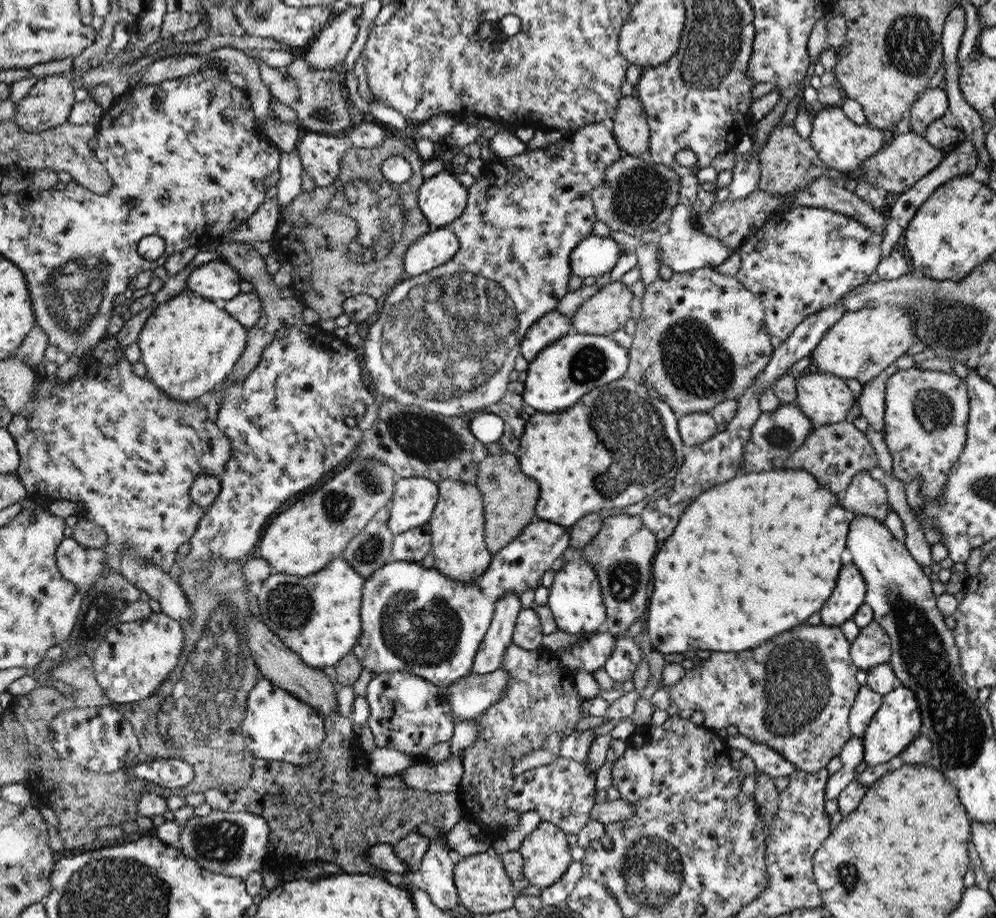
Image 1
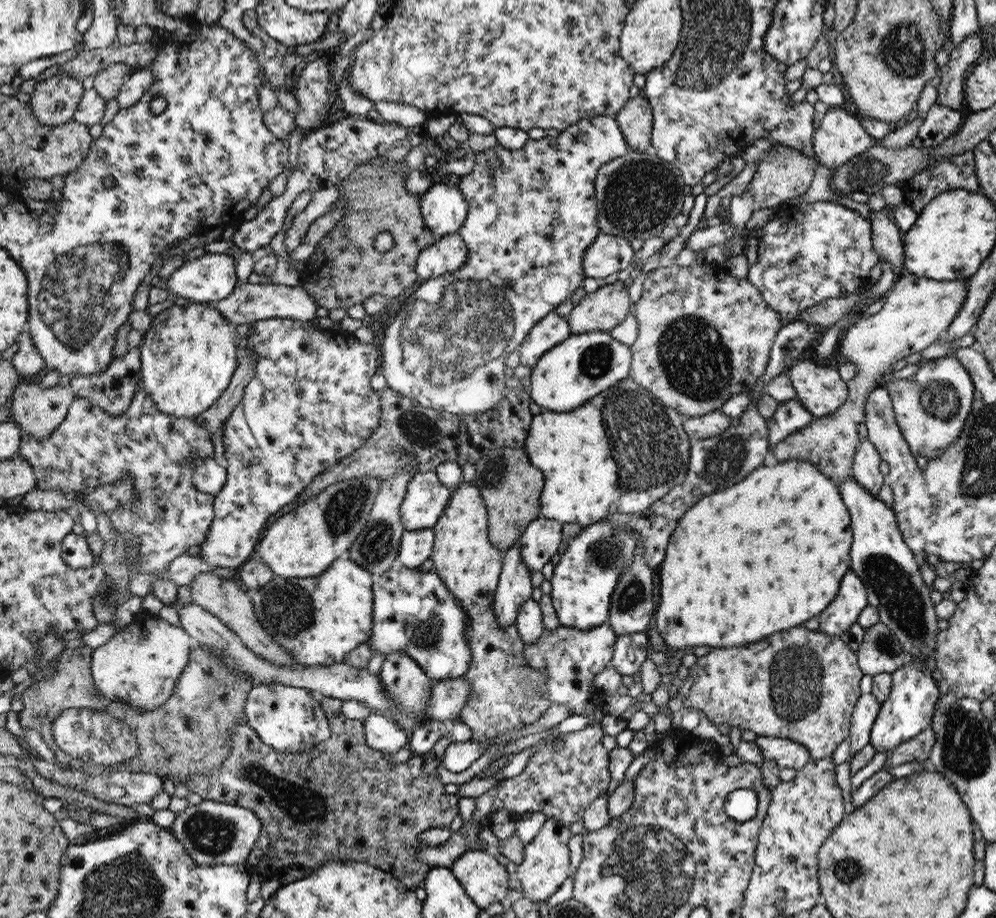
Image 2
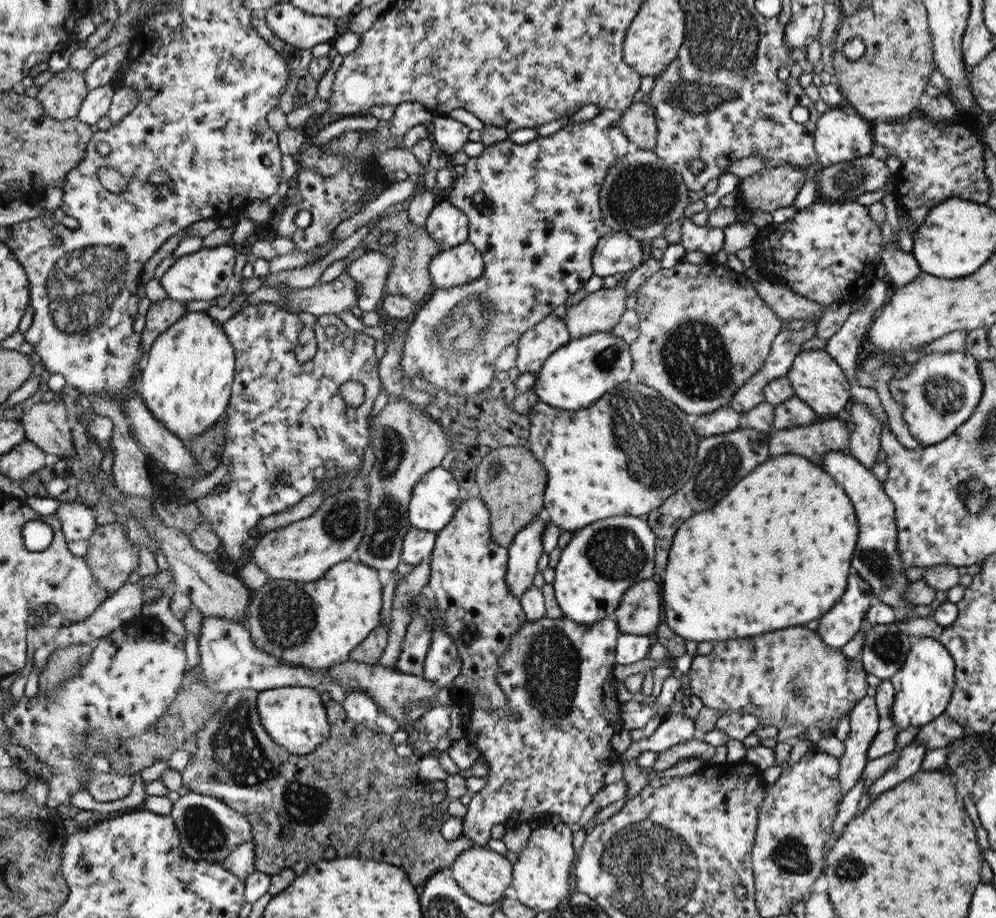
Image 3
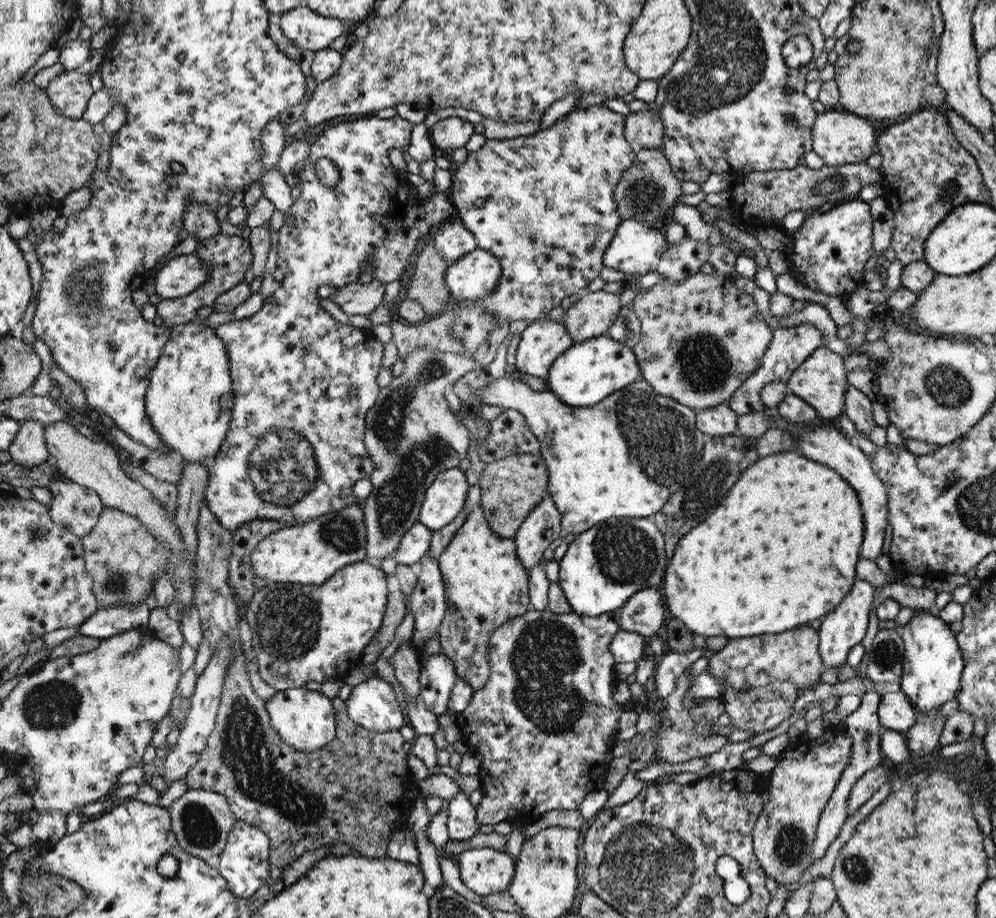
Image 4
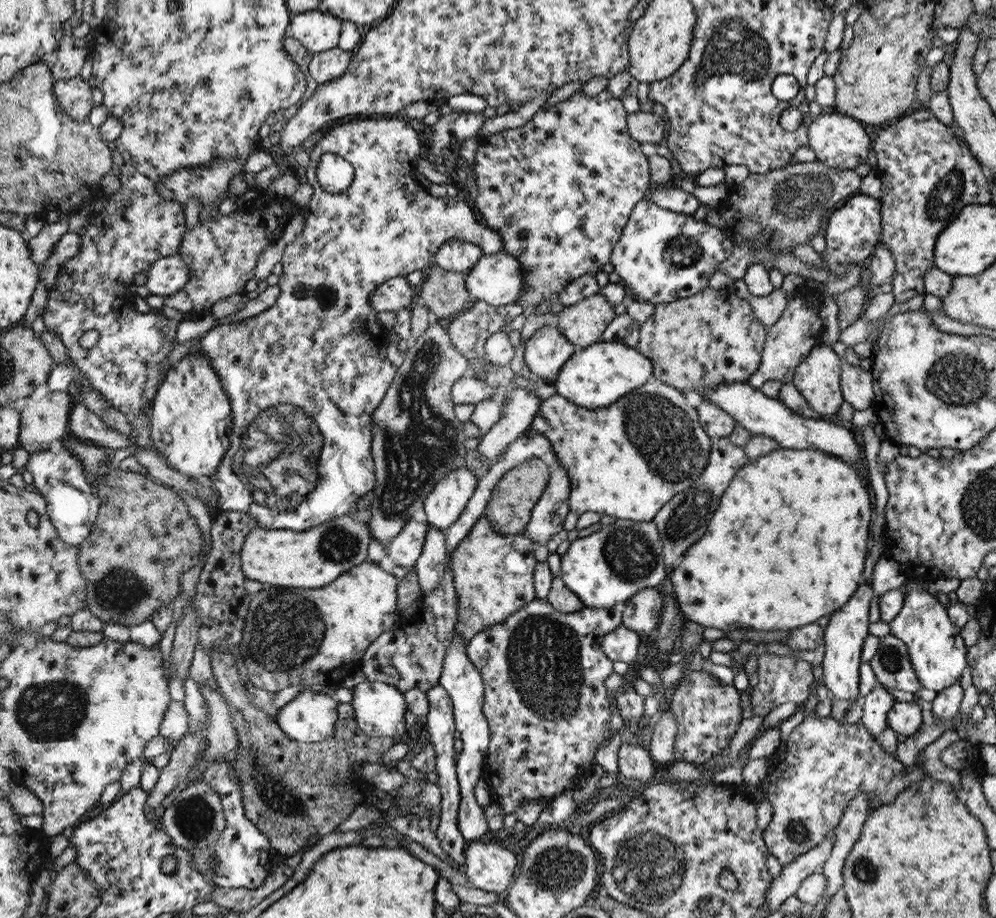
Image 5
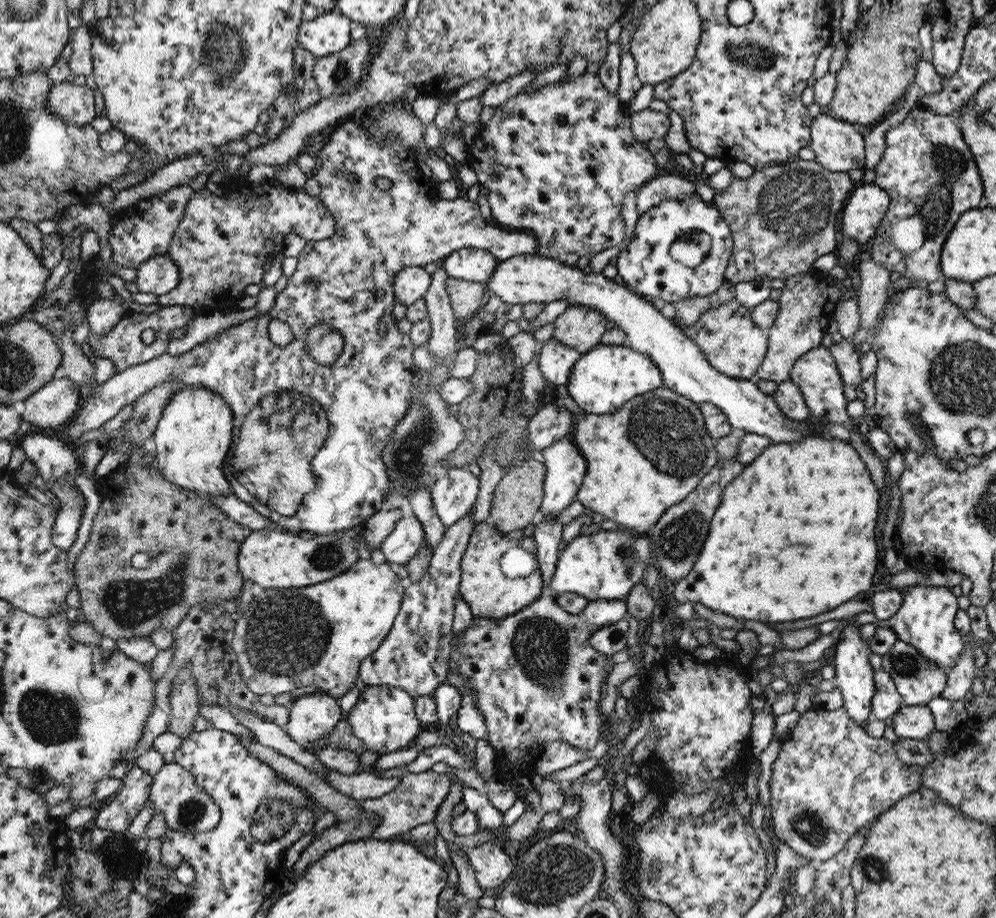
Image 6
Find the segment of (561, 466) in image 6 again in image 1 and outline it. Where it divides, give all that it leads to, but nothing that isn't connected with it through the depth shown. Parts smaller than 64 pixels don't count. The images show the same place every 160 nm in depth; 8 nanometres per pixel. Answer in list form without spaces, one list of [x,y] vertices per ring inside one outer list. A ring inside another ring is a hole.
[[[507,592],[495,603],[494,619],[479,648],[470,674],[487,674],[503,666],[504,656],[514,640],[518,612],[522,611],[519,596],[515,592]]]

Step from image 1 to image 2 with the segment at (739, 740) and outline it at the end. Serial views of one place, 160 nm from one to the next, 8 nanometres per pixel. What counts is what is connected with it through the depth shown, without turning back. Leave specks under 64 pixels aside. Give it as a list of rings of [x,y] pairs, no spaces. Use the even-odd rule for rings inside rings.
[[[756,736],[755,743],[762,751],[764,761],[776,763],[780,771],[785,768],[798,771],[810,762],[808,749],[789,738]]]

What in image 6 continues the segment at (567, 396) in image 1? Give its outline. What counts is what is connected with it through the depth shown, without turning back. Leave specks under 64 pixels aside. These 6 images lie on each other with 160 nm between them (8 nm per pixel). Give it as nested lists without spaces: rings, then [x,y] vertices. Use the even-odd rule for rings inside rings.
[[[601,342],[584,353],[584,360],[571,372],[572,384],[566,388],[572,400],[584,411],[592,414],[610,414],[635,396],[664,386],[663,375],[658,365],[647,354],[624,345],[609,345]]]

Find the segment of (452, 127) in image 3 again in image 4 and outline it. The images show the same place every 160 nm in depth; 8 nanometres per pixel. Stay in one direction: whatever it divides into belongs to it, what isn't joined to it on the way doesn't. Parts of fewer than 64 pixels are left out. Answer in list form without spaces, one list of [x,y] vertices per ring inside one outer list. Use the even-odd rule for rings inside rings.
[[[458,117],[439,120],[431,129],[433,146],[441,150],[463,149],[474,135],[474,124]]]

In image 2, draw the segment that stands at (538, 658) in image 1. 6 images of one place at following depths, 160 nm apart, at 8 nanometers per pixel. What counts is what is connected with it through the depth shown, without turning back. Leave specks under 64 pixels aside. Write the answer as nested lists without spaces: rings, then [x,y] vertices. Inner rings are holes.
[[[462,481],[452,490],[450,503],[447,504],[446,510],[440,515],[434,526],[435,546],[431,554],[432,562],[434,562],[432,570],[439,574],[468,612],[467,622],[469,624],[467,624],[467,632],[464,633],[464,636],[467,636],[468,644],[471,644],[472,662],[467,674],[461,678],[466,680],[466,684],[470,684],[470,693],[468,693],[470,697],[463,706],[460,720],[471,728],[471,740],[477,740],[477,742],[491,742],[492,738],[496,738],[512,728],[534,724],[542,718],[542,714],[551,705],[546,696],[542,696],[538,692],[538,689],[548,681],[547,670],[544,667],[533,669],[524,664],[525,645],[524,640],[520,639],[520,632],[516,629],[516,624],[502,629],[500,622],[496,621],[494,602],[499,576],[502,574],[504,552],[490,544],[487,526],[487,508],[480,489],[472,482]]]

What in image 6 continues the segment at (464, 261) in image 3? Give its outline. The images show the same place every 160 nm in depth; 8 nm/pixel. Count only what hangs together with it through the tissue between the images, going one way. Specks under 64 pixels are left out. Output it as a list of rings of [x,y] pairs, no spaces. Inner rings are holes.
[[[537,254],[534,255],[516,255],[512,256],[512,258],[507,258],[506,260],[500,261],[499,265],[496,268],[496,272],[494,272],[494,276],[492,276],[492,280],[488,280],[488,284],[485,284],[487,288],[487,294],[488,295],[494,295],[499,296],[500,300],[503,300],[504,302],[507,302],[508,304],[514,304],[522,306],[524,304],[528,304],[528,302],[545,302],[550,303],[554,302],[555,300],[565,300],[568,301],[571,306],[574,305],[588,305],[590,308],[598,309],[605,317],[608,318],[608,320],[612,320],[614,322],[616,327],[620,327],[622,331],[626,332],[626,342],[625,344],[633,349],[636,349],[640,353],[647,354],[660,368],[662,375],[663,375],[663,382],[664,386],[670,387],[671,389],[675,390],[677,393],[680,393],[682,396],[688,397],[690,400],[696,401],[696,404],[702,404],[702,403],[710,403],[715,404],[718,408],[723,409],[724,415],[728,418],[728,421],[734,426],[734,429],[736,432],[751,432],[752,434],[759,434],[760,436],[767,436],[772,442],[776,441],[777,443],[780,442],[798,442],[799,440],[802,440],[806,436],[811,435],[818,435],[823,436],[822,434],[816,434],[815,429],[812,425],[809,425],[808,423],[805,423],[804,421],[796,421],[796,420],[790,420],[788,416],[784,416],[783,412],[780,412],[781,408],[777,404],[776,400],[772,398],[771,395],[768,395],[767,393],[764,393],[756,383],[755,379],[740,379],[732,376],[726,376],[722,372],[718,372],[715,368],[711,367],[711,364],[707,361],[707,357],[704,356],[704,353],[696,346],[696,343],[694,340],[690,340],[682,331],[679,326],[676,326],[672,320],[665,318],[662,313],[658,309],[656,309],[653,301],[649,300],[648,298],[642,297],[638,293],[632,292],[631,289],[629,289],[627,286],[623,285],[620,286],[620,284],[617,284],[612,279],[608,279],[607,277],[604,277],[604,274],[596,274],[596,273],[590,273],[590,274],[584,274],[582,269],[577,269],[576,263],[574,265],[566,265],[564,263],[563,258],[556,259],[556,258],[548,258],[546,256],[538,256]]]

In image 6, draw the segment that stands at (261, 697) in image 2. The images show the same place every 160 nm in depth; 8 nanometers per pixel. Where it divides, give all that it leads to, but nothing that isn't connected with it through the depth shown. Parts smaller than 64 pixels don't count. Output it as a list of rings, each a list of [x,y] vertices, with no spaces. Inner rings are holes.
[[[316,691],[313,694],[302,696],[296,699],[289,705],[289,720],[284,725],[285,731],[290,735],[290,738],[299,744],[304,742],[313,742],[320,738],[325,738],[324,734],[334,730],[334,726],[340,720],[340,708],[334,702],[334,698],[330,698],[328,694],[320,694]]]

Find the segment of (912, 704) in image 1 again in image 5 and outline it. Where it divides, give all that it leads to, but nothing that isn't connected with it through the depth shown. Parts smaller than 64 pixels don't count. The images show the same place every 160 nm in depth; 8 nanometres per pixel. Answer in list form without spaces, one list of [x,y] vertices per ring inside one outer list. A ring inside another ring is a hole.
[[[908,579],[901,589],[904,595],[903,607],[898,616],[889,622],[890,636],[898,637],[904,642],[922,689],[940,693],[960,680],[966,668],[967,648],[961,636],[962,629],[950,621],[947,608],[926,588],[917,588],[914,581]]]

